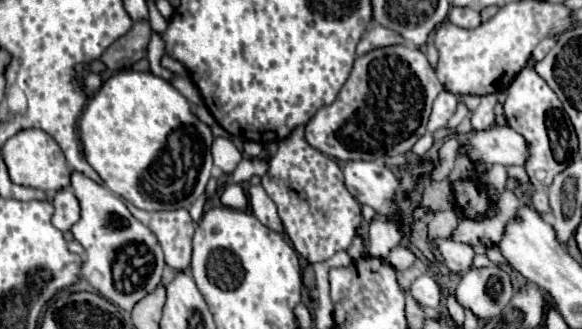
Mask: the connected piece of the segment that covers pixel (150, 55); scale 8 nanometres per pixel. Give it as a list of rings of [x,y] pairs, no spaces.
[[[153,32],[147,48],[147,58],[150,63],[150,72],[169,81],[174,78],[174,75],[169,70],[163,68],[160,64],[161,57],[165,54],[164,51],[165,44],[161,35]]]

